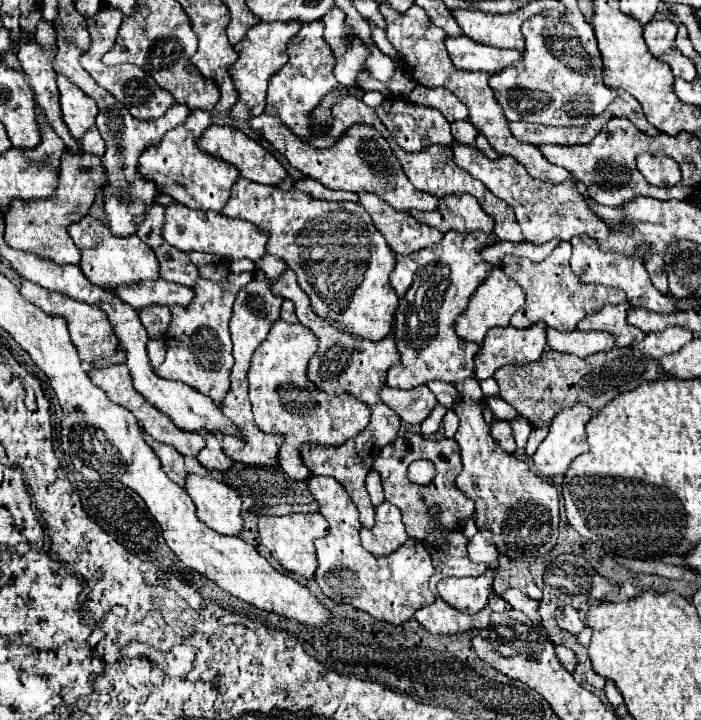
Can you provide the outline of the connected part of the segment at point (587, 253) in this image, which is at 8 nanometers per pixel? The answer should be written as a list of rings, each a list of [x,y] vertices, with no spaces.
[[[572,237],[572,257],[570,257],[570,267],[572,271],[580,277],[580,281],[584,283],[600,283],[606,287],[620,287],[622,291],[626,291],[628,295],[628,303],[636,305],[636,307],[644,307],[650,311],[658,311],[658,313],[676,313],[676,303],[670,297],[664,297],[652,283],[650,277],[646,273],[646,269],[642,267],[642,257],[646,247],[642,247],[638,251],[636,257],[622,257],[616,253],[604,253],[600,247],[596,247],[596,241],[588,239],[588,237]]]

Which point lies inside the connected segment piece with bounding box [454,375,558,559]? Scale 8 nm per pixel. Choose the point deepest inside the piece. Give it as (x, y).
(521, 508)

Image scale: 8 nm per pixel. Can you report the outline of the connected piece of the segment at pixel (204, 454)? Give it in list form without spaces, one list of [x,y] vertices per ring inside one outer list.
[[[204,433],[206,437],[206,447],[198,453],[198,463],[202,467],[206,467],[208,471],[218,471],[224,473],[228,465],[234,465],[234,461],[230,457],[226,457],[224,449],[222,449],[222,437],[212,437],[212,433]]]

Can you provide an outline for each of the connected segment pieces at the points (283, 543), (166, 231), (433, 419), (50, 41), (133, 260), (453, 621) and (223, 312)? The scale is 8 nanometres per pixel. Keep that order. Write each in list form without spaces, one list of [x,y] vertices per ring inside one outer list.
[[[300,513],[300,515],[286,515],[286,517],[260,517],[258,519],[258,533],[260,543],[272,553],[272,557],[290,573],[300,577],[314,577],[316,571],[316,551],[312,537],[324,537],[328,533],[328,523],[320,513]]]
[[[172,203],[166,207],[166,221],[162,227],[162,237],[168,245],[192,253],[192,251],[204,251],[204,253],[216,253],[226,259],[250,259],[252,263],[260,261],[266,255],[266,231],[260,231],[260,227],[240,221],[240,219],[228,219],[216,211],[198,211],[190,209],[180,203]]]
[[[436,405],[436,409],[430,411],[430,415],[420,423],[420,433],[436,433],[440,423],[442,423],[442,417],[446,415],[447,409],[442,405]]]
[[[40,21],[38,31],[36,31],[36,41],[40,41],[40,45],[52,49],[56,47],[56,31],[52,25],[48,25],[46,21]]]
[[[90,215],[72,223],[68,227],[68,233],[74,239],[76,247],[82,251],[80,269],[92,285],[112,289],[116,285],[130,285],[130,283],[136,283],[136,281],[142,281],[142,279],[158,279],[156,255],[136,235],[116,237],[116,235],[110,233],[106,223],[94,219]]]
[[[436,597],[436,601],[430,607],[416,611],[414,619],[424,629],[438,635],[456,635],[456,633],[470,631],[470,615],[464,615],[458,609],[452,609],[440,597]]]
[[[230,273],[224,281],[208,281],[204,277],[198,277],[194,289],[194,299],[186,307],[172,305],[170,313],[170,325],[164,335],[168,353],[160,367],[154,369],[154,373],[162,379],[174,379],[190,385],[192,389],[200,391],[202,395],[208,395],[216,405],[224,401],[224,395],[228,393],[230,385],[230,369],[234,365],[232,359],[232,341],[228,331],[228,321],[232,317],[232,305],[236,293],[252,281],[252,273]]]

